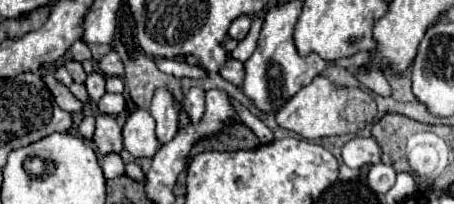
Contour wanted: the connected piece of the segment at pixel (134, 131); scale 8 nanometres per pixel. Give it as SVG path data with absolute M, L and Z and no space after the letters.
M136 109L128 115L122 127L124 149L136 157L152 157L158 151L158 141L154 135L154 119L146 109Z

